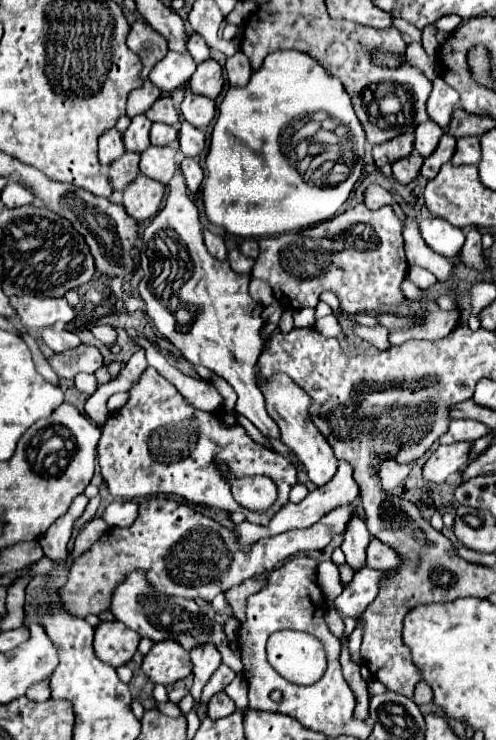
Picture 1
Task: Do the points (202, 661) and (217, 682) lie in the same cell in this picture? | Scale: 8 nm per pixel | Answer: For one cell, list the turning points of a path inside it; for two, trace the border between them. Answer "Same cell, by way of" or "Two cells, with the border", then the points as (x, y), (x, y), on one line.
Two cells, with the border (196, 709), (198, 708), (198, 702), (201, 700), (205, 685), (207, 685), (209, 679), (222, 664)

